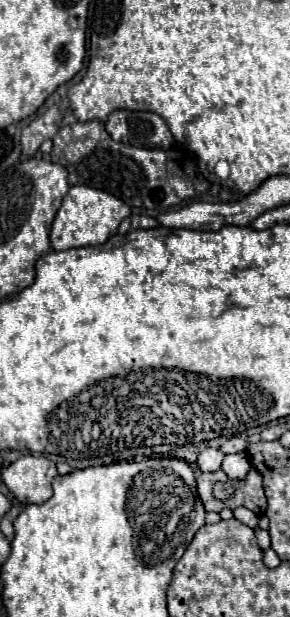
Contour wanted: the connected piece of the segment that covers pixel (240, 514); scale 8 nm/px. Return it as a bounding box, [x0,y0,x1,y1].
[234,507,258,529]

